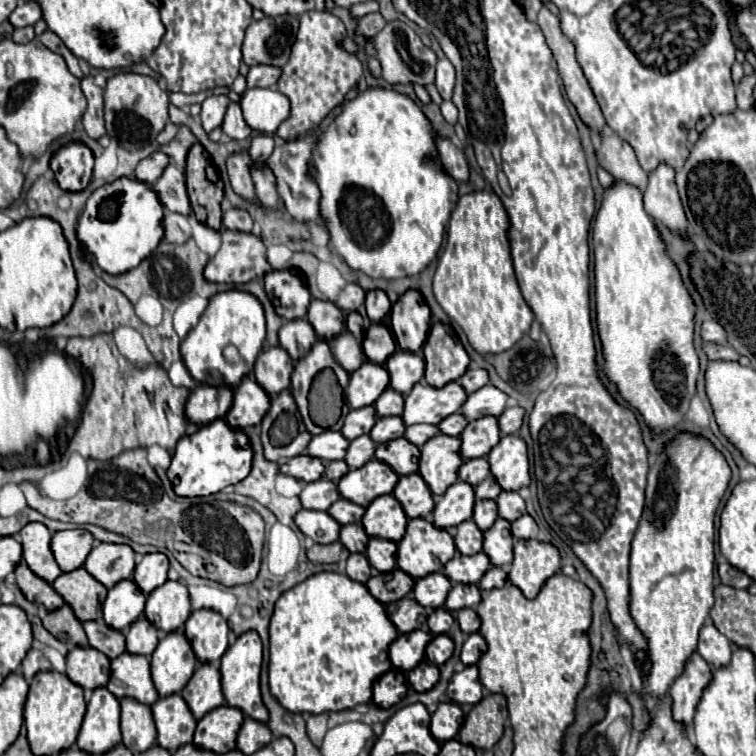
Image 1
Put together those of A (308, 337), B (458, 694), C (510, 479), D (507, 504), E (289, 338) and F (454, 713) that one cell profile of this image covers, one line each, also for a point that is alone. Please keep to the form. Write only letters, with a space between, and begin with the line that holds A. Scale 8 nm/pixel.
A E
B
C
D
F

